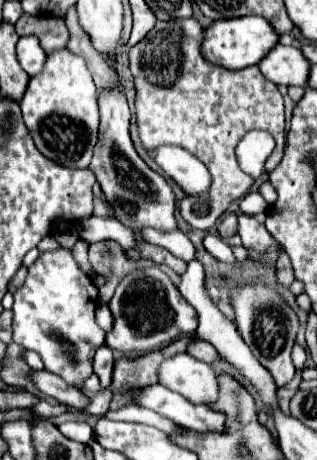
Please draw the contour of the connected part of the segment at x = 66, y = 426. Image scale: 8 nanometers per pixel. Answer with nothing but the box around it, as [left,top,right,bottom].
[61,423,93,443]

